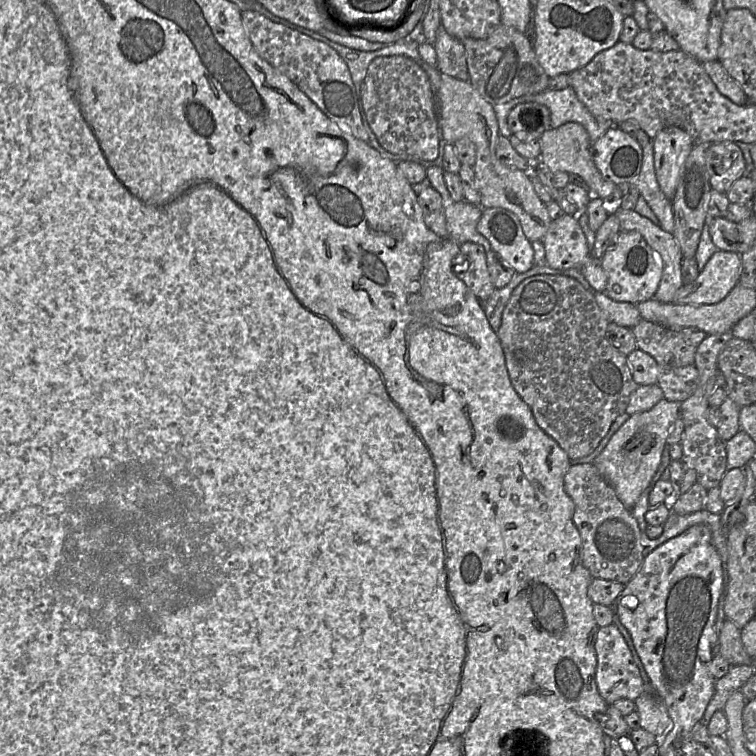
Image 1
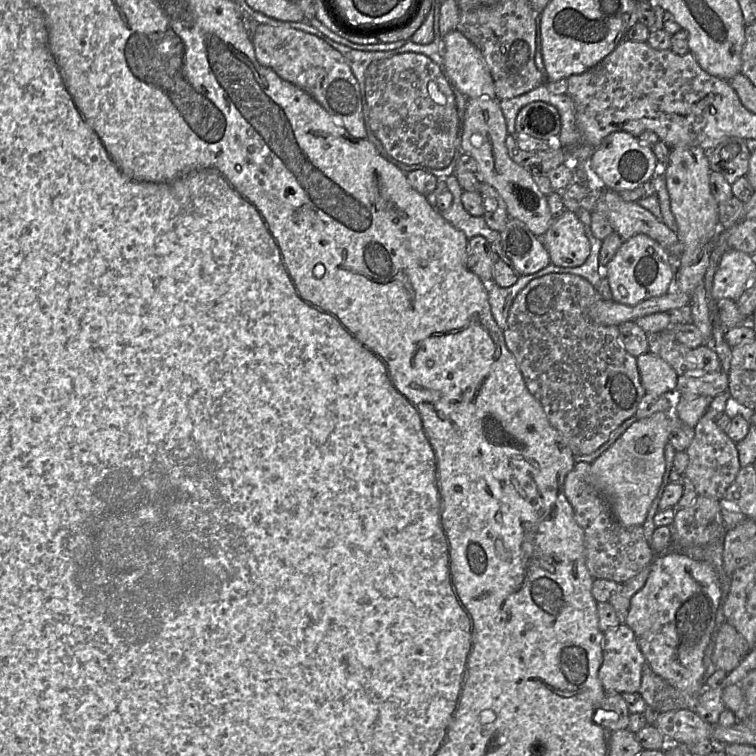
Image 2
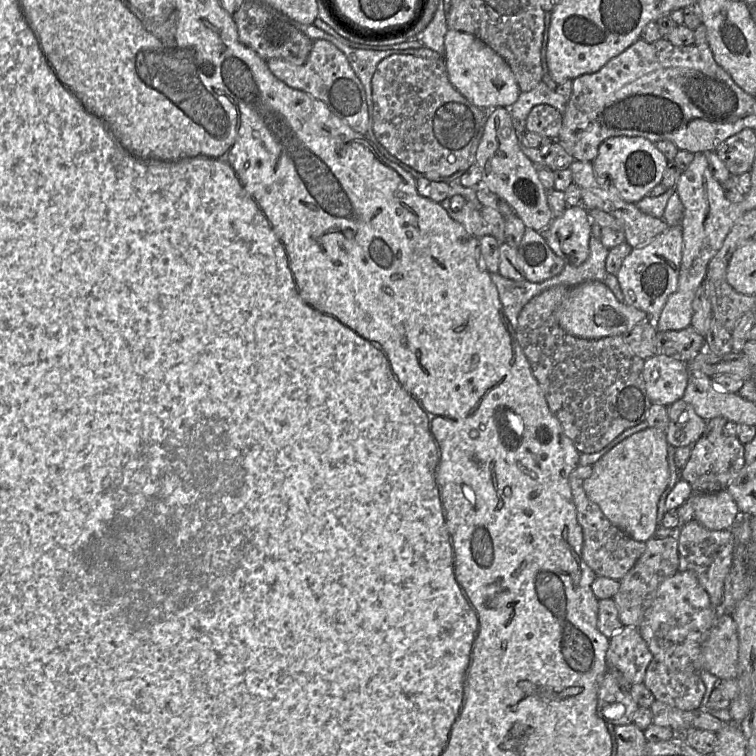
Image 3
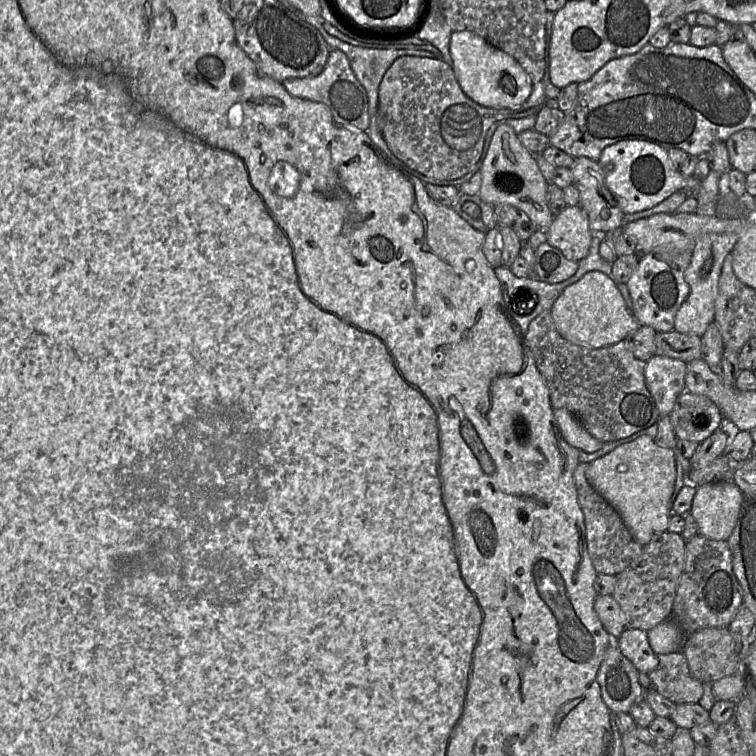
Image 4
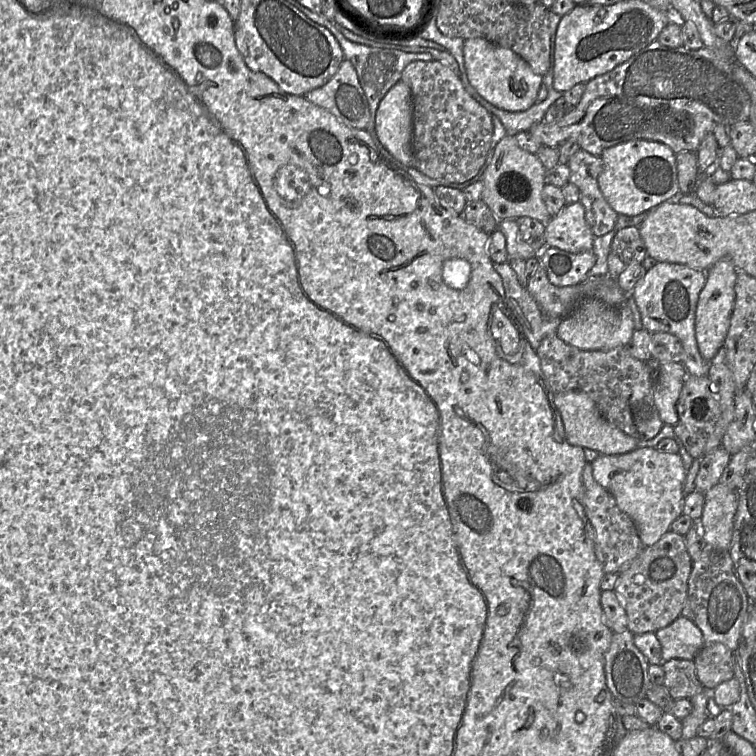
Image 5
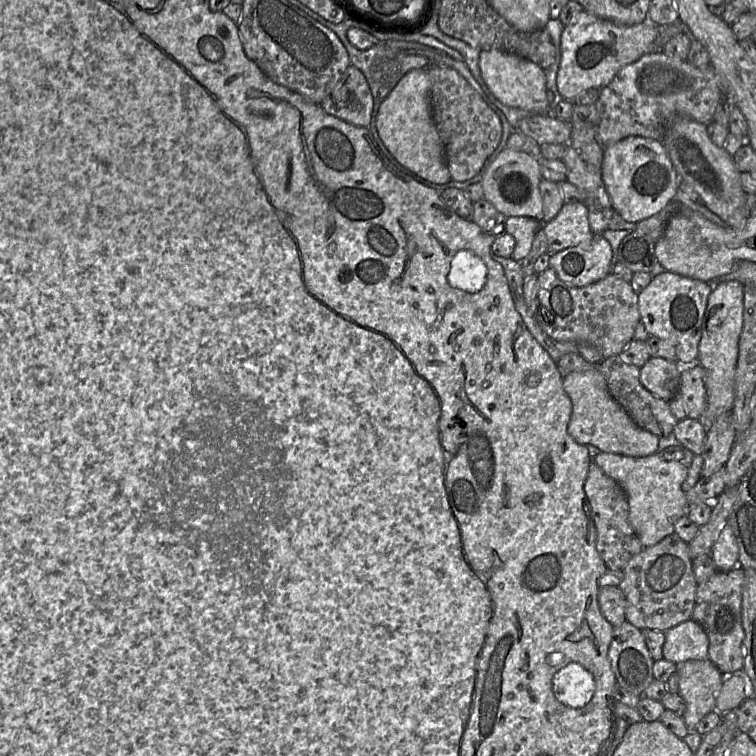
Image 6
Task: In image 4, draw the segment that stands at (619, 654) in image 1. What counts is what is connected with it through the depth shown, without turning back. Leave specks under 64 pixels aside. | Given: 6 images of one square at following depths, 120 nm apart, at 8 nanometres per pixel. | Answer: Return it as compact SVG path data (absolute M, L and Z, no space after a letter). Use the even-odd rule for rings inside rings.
M626 628L617 639L613 640L621 653L635 666L639 672L648 674L658 665L658 655L656 655L652 650L648 641L648 634L645 630Z

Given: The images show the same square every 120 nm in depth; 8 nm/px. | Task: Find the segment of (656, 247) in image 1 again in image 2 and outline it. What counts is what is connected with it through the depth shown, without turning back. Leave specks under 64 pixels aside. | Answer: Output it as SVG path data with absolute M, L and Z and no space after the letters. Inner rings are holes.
M600 189L600 193L591 193L595 197L593 210L603 212L612 228L623 241L637 235L644 234L658 242L669 254L670 264L673 266L673 283L675 283L675 269L679 268L679 259L683 252L683 245L680 244L677 234L672 231L662 219L655 217L650 211L642 208L636 202L623 200L619 194L611 189Z

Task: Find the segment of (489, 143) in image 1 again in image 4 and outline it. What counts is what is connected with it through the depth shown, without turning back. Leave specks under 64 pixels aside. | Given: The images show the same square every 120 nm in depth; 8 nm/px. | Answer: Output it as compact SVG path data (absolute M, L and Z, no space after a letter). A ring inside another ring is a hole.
M507 124L496 128L481 169L481 187L478 195L492 205L506 204L523 210L539 229L547 229L554 215L546 202L548 184L537 166L535 154L530 153L521 143L519 135Z

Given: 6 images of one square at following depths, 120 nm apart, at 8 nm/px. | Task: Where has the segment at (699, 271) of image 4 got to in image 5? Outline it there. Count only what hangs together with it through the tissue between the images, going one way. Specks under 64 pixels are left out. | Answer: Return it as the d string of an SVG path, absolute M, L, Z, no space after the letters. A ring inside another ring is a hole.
M722 258L706 272L706 283L701 290L695 313L695 338L703 359L709 363L723 347L735 302L735 282L737 273L728 258Z

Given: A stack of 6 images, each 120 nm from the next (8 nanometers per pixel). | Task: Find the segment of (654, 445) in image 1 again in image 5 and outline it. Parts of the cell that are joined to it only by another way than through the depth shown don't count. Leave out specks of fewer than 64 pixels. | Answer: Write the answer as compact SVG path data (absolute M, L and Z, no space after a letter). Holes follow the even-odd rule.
M640 447L620 455L599 455L591 465L595 481L614 497L618 507L632 519L644 547L655 544L671 530L672 522L683 514L687 471L678 453L664 453L657 448Z

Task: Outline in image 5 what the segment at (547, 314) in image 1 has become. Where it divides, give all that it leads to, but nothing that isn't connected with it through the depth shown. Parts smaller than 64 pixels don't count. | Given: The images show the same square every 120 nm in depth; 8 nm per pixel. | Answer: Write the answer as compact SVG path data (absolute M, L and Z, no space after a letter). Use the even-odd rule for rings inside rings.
M554 334L542 340L536 353L554 393L586 393L609 423L633 438L649 440L660 432L664 423L653 397L653 372L646 362L634 358L625 347L608 351L581 350Z

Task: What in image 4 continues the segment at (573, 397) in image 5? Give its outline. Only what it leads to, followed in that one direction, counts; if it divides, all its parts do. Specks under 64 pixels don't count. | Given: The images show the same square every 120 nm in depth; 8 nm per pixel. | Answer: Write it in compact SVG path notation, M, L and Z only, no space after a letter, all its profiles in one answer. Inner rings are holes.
M556 408L554 417L565 441L580 451L592 453L601 449L604 442L593 437L567 409Z

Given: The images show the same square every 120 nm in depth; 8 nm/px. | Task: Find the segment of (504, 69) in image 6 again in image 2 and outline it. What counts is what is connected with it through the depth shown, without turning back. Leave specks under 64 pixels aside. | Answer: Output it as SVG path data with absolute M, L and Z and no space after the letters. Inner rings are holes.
M458 30L443 37L443 70L453 88L468 99L495 98L493 78L483 55Z

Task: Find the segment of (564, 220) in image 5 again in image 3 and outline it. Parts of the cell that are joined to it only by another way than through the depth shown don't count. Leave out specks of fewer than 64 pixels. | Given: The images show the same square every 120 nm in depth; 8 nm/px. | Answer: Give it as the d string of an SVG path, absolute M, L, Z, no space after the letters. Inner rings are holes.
M583 205L568 206L561 217L553 218L545 241L565 264L579 266L589 256L592 223Z

